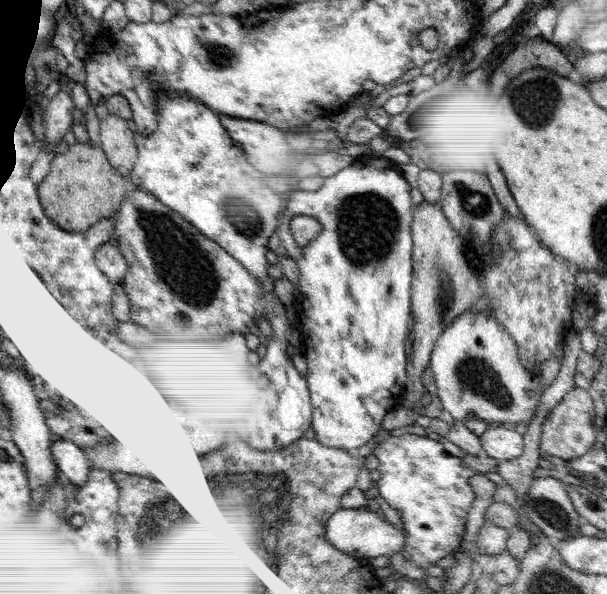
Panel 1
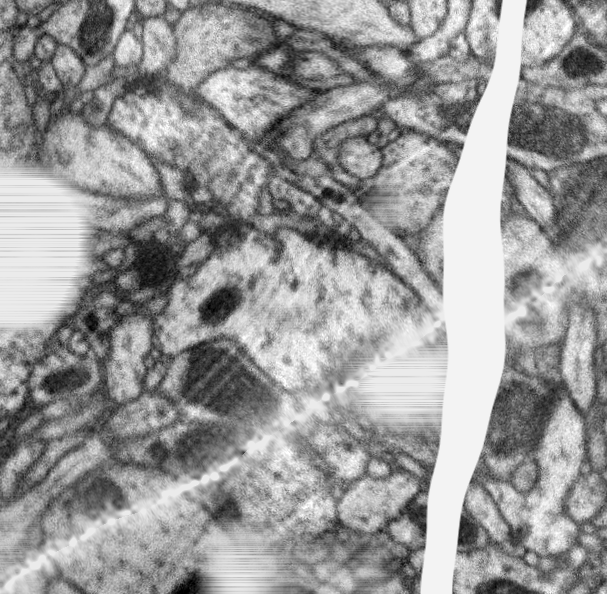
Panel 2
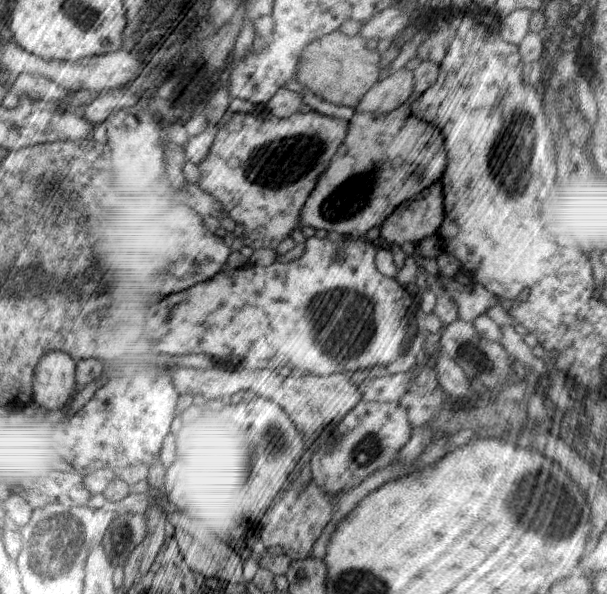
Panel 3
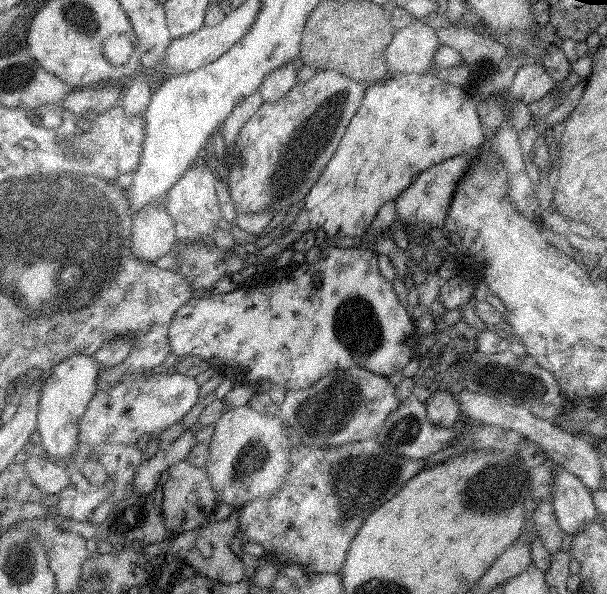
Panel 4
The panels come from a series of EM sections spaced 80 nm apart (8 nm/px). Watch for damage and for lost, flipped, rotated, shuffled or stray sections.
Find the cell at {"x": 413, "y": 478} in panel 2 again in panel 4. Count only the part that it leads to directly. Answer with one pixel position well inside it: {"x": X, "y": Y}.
{"x": 187, "y": 499}

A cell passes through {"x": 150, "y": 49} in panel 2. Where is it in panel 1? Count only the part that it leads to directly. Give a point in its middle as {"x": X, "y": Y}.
{"x": 118, "y": 142}

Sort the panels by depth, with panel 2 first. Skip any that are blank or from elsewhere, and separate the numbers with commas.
2, 4, 1, 3

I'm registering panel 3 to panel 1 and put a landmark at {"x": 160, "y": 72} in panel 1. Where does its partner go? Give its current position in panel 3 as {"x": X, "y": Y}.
{"x": 477, "y": 97}

